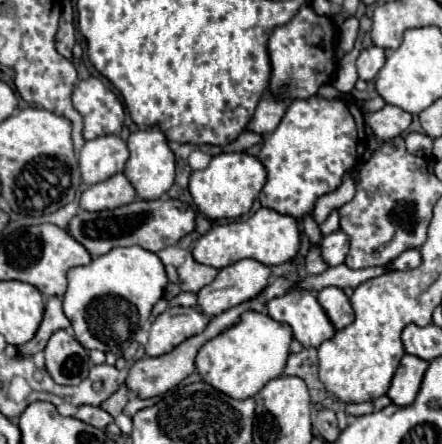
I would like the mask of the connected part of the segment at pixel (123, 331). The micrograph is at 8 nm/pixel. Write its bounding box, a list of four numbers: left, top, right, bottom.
[64,247,168,353]

